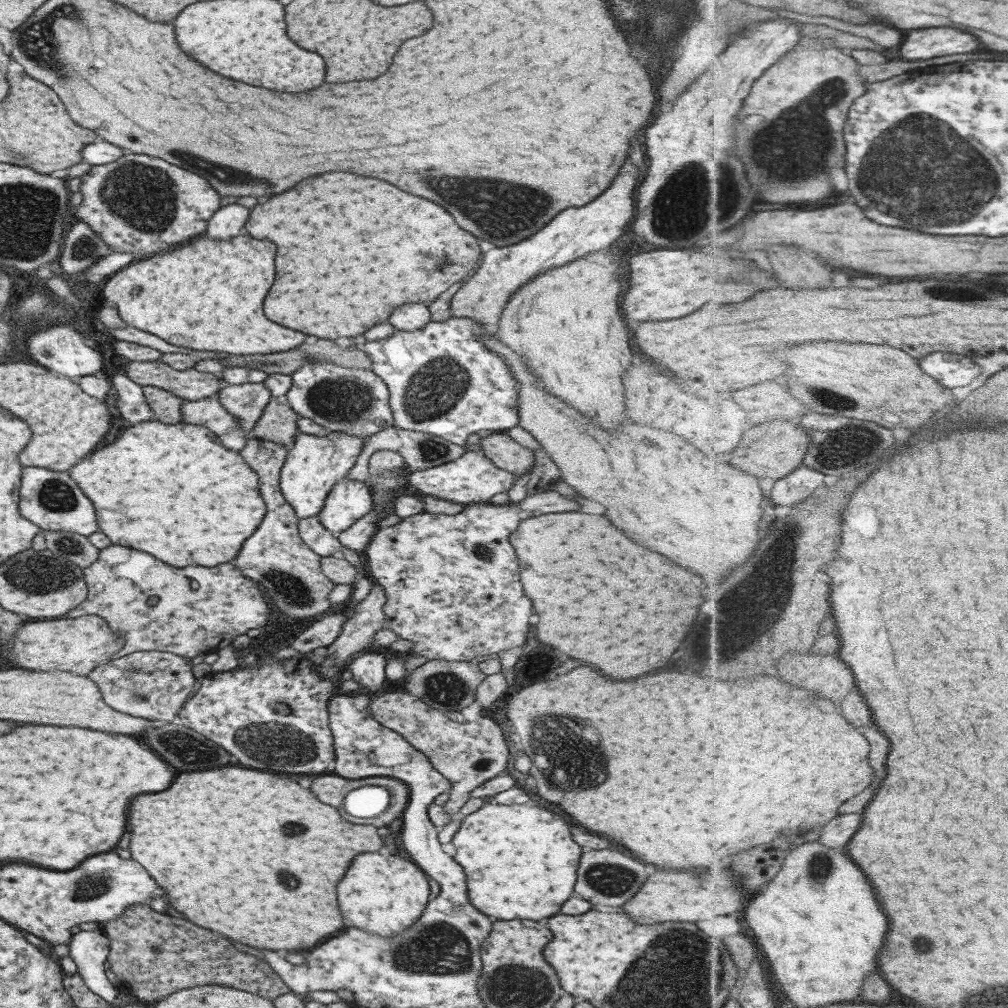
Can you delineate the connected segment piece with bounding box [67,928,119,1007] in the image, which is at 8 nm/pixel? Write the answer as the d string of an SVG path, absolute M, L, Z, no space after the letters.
M101 928L72 934L67 945L68 956L74 962L76 974L83 979L85 986L104 1001L119 1007L119 999L116 997L119 989L105 977L103 964L109 953L109 943Z

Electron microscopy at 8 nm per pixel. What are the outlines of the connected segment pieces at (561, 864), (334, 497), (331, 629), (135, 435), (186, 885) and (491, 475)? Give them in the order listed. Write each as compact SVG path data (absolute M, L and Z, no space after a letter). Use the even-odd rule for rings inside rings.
M489 802L460 821L452 836L455 854L453 860L465 870L467 894L473 908L497 920L541 920L559 912L561 904L569 898L575 884L575 868L579 862L579 846L571 840L567 822L539 806L501 806Z
M346 478L333 484L320 512L316 514L321 526L332 534L338 534L367 514L372 509L372 498L367 487L367 483Z
M329 612L299 633L290 647L303 654L312 652L315 648L329 646L340 633L345 620L345 612Z
M155 420L135 423L123 429L111 444L68 468L68 475L93 502L97 526L111 544L147 552L175 568L217 566L237 554L243 540L259 526L266 509L257 492L256 472L238 452L225 450L217 440L204 426L183 422L169 426Z
M231 766L209 770L209 772L199 772L199 774L179 774L167 790L157 792L157 794L141 794L133 798L127 810L127 830L131 834L131 840L129 840L131 858L145 868L145 872L157 882L159 888L163 888L163 892L169 898L167 902L171 908L175 908L189 922L201 928L219 932L235 942L241 942L253 948L263 948L263 950L303 950L335 934L343 926L341 914L335 902L335 886L339 878L347 870L349 860L353 856L361 852L375 852L383 844L381 838L377 836L375 826L355 826L351 822L345 822L343 818L339 818L339 814L331 806L317 802L315 796L307 788L301 788L299 784L287 778L279 778L267 772L247 770L247 768L241 770L241 768L231 768ZM285 874L293 878L293 886L285 886Z
M467 451L455 460L427 470L411 471L406 476L407 486L425 495L457 502L457 504L488 502L493 494L507 492L514 479L513 473L496 468L480 451Z

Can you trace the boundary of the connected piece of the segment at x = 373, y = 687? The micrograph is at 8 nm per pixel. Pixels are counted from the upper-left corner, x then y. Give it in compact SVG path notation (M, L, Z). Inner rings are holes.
M362 653L350 660L345 669L351 673L353 681L357 682L360 688L367 690L367 693L375 694L386 680L385 665L383 656L377 653Z

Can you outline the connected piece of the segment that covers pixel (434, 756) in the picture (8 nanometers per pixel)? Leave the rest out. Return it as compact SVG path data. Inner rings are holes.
M391 692L374 696L369 701L369 704L366 704L364 710L368 712L371 718L374 718L381 724L381 726L393 730L393 732L399 734L411 747L423 753L433 765L433 768L449 780L450 786L453 786L453 788L450 787L447 800L442 806L443 811L449 816L454 815L463 807L463 804L470 798L469 793L471 790L476 789L490 778L506 772L505 765L511 756L509 751L507 751L507 744L504 742L505 734L488 717L480 717L476 721L457 723L451 721L447 717L447 714L439 710L434 710L407 692Z

